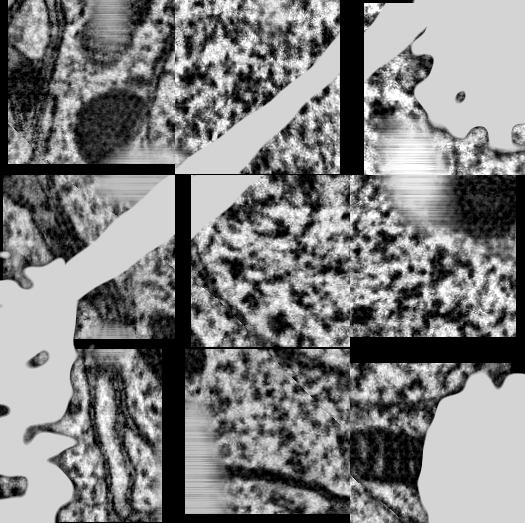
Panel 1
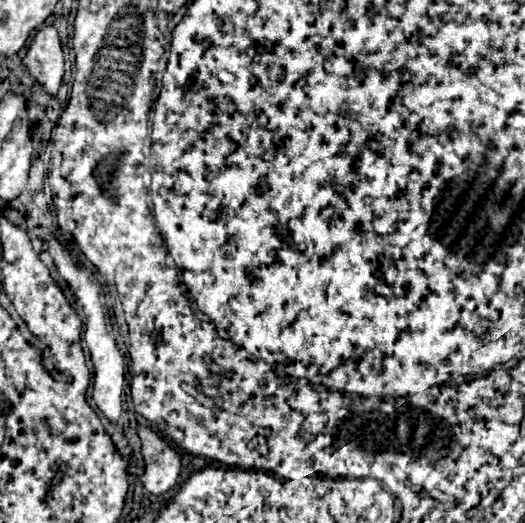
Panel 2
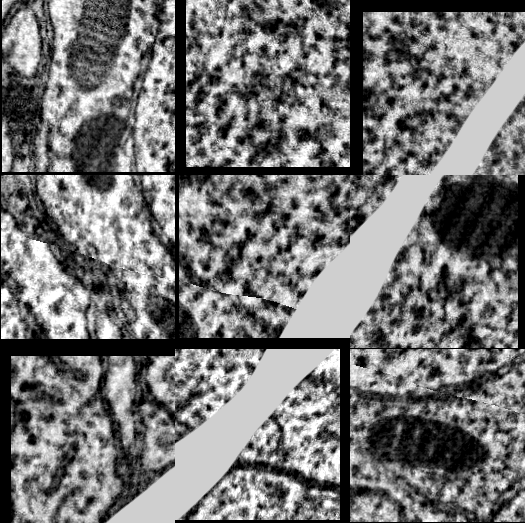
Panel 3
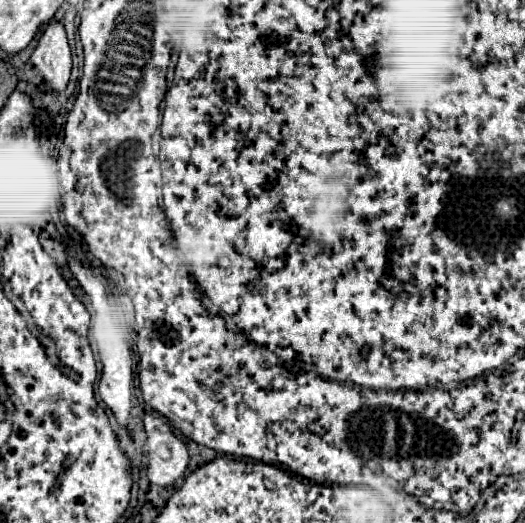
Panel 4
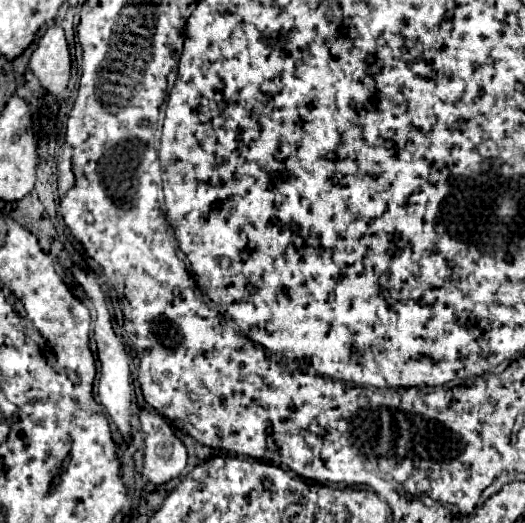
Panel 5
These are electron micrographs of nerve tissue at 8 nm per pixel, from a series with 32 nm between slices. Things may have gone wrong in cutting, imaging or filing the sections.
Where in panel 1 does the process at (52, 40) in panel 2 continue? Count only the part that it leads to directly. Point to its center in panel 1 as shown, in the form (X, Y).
(28, 32)

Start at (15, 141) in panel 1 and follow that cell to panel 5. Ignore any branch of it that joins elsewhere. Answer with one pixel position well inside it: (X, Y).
(8, 168)

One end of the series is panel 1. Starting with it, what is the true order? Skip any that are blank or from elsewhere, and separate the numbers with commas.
1, 3, 5, 4, 2

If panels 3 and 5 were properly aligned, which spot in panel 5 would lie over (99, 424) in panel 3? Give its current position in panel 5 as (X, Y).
(95, 430)

